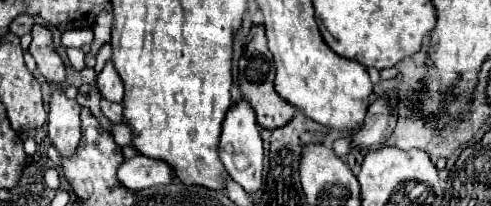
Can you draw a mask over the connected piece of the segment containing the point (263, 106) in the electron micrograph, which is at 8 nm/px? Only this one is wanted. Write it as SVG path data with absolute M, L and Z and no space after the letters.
M254 24L246 36L244 54L238 62L238 82L240 82L242 98L254 108L256 120L262 128L274 130L274 128L284 126L286 122L292 120L294 106L290 106L286 100L282 100L280 94L276 94L276 90L274 90L274 60L272 60L268 46L266 46L266 36L264 36L262 24Z

